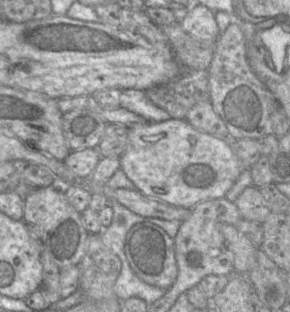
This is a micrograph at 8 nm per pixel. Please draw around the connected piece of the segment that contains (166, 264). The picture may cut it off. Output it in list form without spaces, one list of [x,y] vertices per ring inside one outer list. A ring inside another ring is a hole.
[[[148,222],[132,226],[124,240],[124,255],[132,271],[145,283],[167,290],[176,281],[174,238],[159,226]]]

